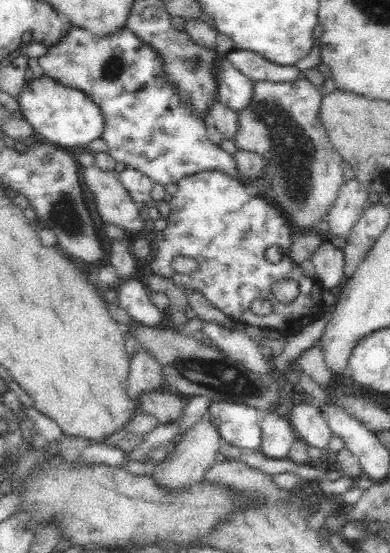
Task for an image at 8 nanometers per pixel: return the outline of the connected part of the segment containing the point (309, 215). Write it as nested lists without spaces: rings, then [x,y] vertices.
[[[303,75],[292,82],[285,83],[255,81],[252,90],[250,104],[236,112],[238,130],[231,140],[237,151],[255,152],[265,159],[265,168],[261,174],[264,180],[261,198],[279,207],[281,213],[289,219],[289,224],[295,232],[315,231],[320,221],[327,222],[328,212],[331,207],[335,206],[341,186],[346,182],[343,177],[345,162],[331,146],[327,132],[318,119],[323,95]]]

